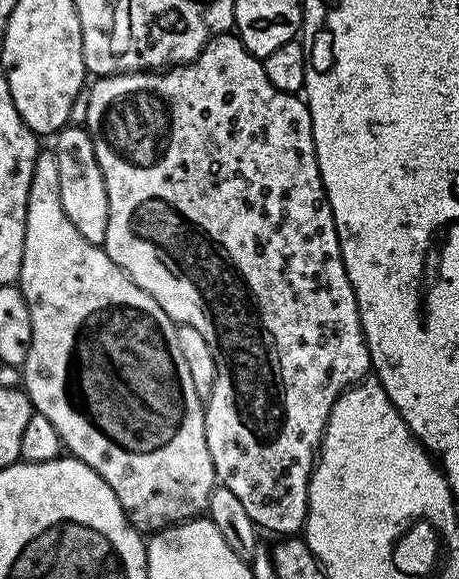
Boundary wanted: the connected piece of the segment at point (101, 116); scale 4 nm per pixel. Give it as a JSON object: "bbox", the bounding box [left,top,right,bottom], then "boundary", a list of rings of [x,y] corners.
{"bbox":[84,32,371,535],"boundary":[[[233,32],[213,37],[200,56],[187,65],[175,65],[165,71],[113,73],[111,77],[99,77],[93,83],[95,85],[89,86],[88,119],[84,128],[90,132],[96,163],[100,163],[104,187],[108,191],[106,254],[140,288],[148,291],[174,322],[196,327],[196,331],[204,335],[208,347],[212,347],[216,379],[210,396],[204,401],[204,427],[215,478],[240,499],[244,511],[248,511],[259,530],[278,533],[274,535],[301,534],[306,528],[310,472],[314,470],[318,446],[326,433],[328,415],[338,396],[371,372],[370,352],[362,333],[356,295],[346,274],[332,207],[322,185],[310,109],[301,96],[272,87],[268,75],[264,75],[261,60],[252,56]]]}

